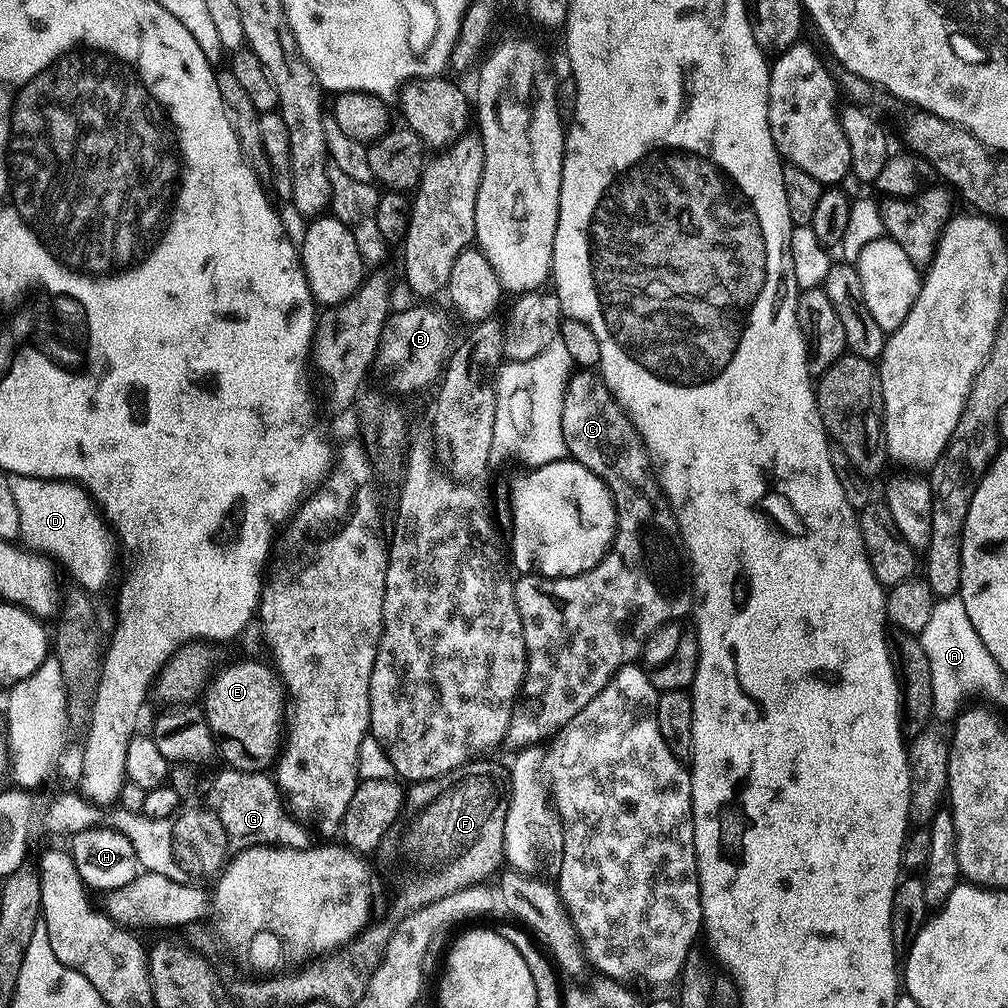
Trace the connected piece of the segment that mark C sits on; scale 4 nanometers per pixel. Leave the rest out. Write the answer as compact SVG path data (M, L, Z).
M576 370L569 375L568 383L564 385L564 401L562 402L562 438L566 440L566 446L568 447L568 456L571 459L578 461L582 466L586 466L586 470L590 470L595 476L597 476L600 481L608 487L609 491L612 492L612 501L616 504L616 537L612 540L612 546L609 548L608 553L605 554L603 558L598 562L598 566L594 566L590 570L586 570L582 574L578 574L577 576L558 576L558 577L550 577L550 576L541 576L539 574L524 574L519 577L515 581L516 589L514 590L514 598L516 599L516 605L518 606L518 614L522 618L522 634L524 635L524 641L526 642L526 654L528 655L528 668L524 672L524 687L520 690L520 695L516 701L516 705L512 708L512 717L510 718L510 726L508 727L508 738L506 741L507 747L512 747L512 750L519 750L522 748L528 748L531 746L539 745L542 739L545 740L548 737L551 737L553 733L559 731L561 726L566 722L570 722L570 718L574 718L574 714L578 714L578 710L582 710L582 706L586 706L586 702L590 702L590 698L594 698L598 693L604 689L606 686L606 682L610 682L610 678L615 672L617 672L624 664L635 664L637 661L643 657L644 654L644 643L649 640L650 637L661 628L663 624L671 624L673 622L680 622L685 619L684 615L691 613L694 608L694 581L692 579L692 566L688 558L688 551L686 550L686 546L684 545L684 539L682 538L682 534L680 533L680 527L678 526L678 522L676 521L676 515L672 513L672 507L670 506L670 502L664 496L664 491L660 488L660 484L656 481L655 475L652 471L652 459L648 457L648 452L644 448L644 443L642 442L642 438L638 434L638 430L634 427L634 425L630 422L630 418L625 414L622 410L622 406L617 402L615 398L612 396L612 391L606 386L606 382L604 381L603 376L597 374L592 370Z

